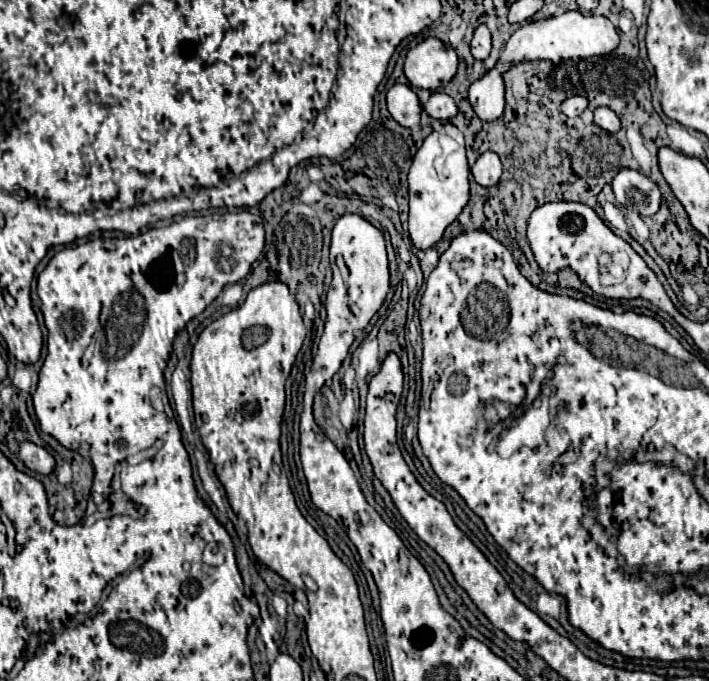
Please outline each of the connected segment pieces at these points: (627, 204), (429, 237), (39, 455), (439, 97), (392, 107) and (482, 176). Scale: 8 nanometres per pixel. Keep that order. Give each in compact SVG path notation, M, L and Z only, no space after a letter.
M622 168L612 180L612 188L616 194L616 204L630 212L638 212L640 216L654 216L660 210L662 194L656 182L652 182L640 170Z
M444 124L440 130L434 130L424 140L424 144L414 154L408 172L408 192L410 192L408 232L416 248L420 250L432 248L442 238L444 230L458 218L458 214L462 212L462 208L470 198L468 176L470 168L466 160L464 136L456 126Z
M24 442L20 444L20 454L18 458L26 464L26 468L34 470L34 472L40 472L40 474L52 474L54 472L54 458L42 448L42 446L36 446L32 442Z
M444 92L432 94L430 100L424 104L424 110L426 110L426 114L430 118L436 118L436 120L442 120L442 122L448 122L448 120L452 120L458 114L458 106Z
M394 84L388 94L386 94L386 100L388 100L388 110L392 114L392 118L404 126L404 128L414 128L420 124L420 112L422 112L422 106L420 106L420 100L416 96L416 92L410 88L410 86L404 86L404 84Z
M484 152L476 160L476 164L472 166L472 176L484 188L496 186L500 176L502 176L502 164L500 164L498 154L496 152Z

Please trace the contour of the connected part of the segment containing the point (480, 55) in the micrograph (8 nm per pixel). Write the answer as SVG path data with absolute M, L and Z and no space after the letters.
M480 24L476 28L474 38L470 42L470 48L472 48L472 56L476 60L486 60L490 56L490 48L492 48L492 44L490 44L490 30L484 24Z

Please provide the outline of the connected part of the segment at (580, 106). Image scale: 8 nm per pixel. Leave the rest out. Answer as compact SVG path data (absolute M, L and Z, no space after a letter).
M572 96L572 98L568 98L568 100L562 104L562 112L564 112L566 116L570 116L570 118L580 116L586 108L588 108L588 100L586 100L584 96Z

